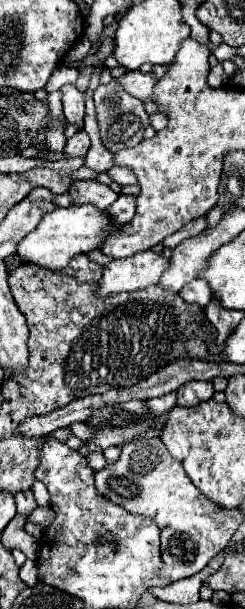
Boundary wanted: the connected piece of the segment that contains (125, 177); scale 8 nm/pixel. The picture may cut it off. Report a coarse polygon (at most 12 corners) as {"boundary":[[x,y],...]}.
{"boundary":[[113,166],[107,172],[113,182],[127,186],[137,184],[131,168]]}

